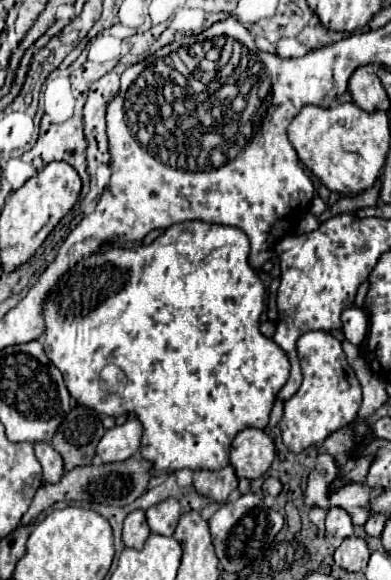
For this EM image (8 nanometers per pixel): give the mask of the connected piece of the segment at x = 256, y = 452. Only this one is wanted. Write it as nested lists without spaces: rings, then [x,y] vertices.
[[[243,429],[231,445],[231,465],[237,477],[261,477],[275,457],[273,439],[265,429]]]

